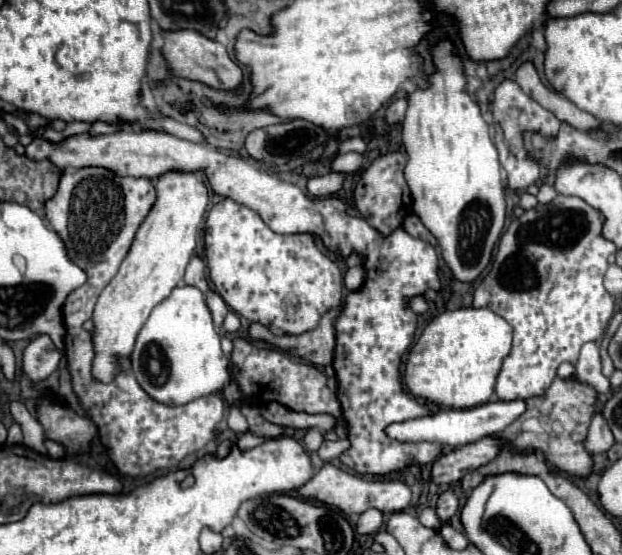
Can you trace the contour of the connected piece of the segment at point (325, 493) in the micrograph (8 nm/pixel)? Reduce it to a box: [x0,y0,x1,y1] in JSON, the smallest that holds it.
[298,463,412,515]

